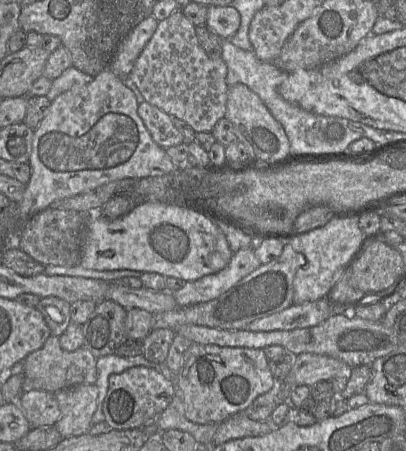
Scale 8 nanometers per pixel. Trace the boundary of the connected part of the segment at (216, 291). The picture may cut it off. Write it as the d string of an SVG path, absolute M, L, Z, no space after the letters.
M253 245L241 248L233 253L230 262L222 270L188 281L171 293L178 307L208 302L221 296L260 265L254 254Z

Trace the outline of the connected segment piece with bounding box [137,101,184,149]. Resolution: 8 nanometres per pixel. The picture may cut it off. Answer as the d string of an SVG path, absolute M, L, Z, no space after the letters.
M144 101L138 104L139 117L160 147L166 149L184 141L182 133L174 126L171 116L156 106Z

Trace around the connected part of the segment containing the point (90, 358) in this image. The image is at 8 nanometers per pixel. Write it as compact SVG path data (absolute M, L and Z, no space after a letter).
M51 335L42 348L30 353L23 360L25 389L56 393L80 385L95 384L98 377L97 360L85 347L72 352L62 349L59 337Z

